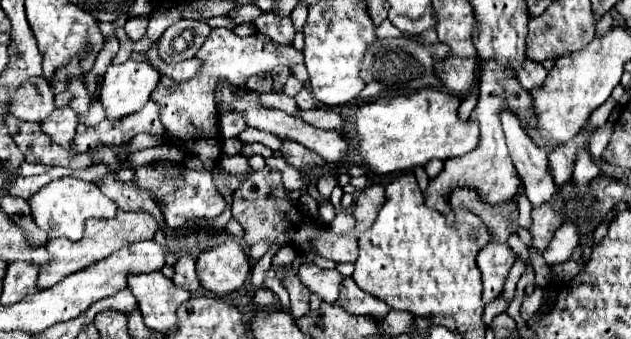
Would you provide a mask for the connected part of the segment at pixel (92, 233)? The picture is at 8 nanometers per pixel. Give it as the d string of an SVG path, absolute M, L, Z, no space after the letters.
M118 210L116 220L86 220L84 238L80 242L72 242L72 240L66 240L66 238L48 240L44 250L46 250L46 254L50 254L50 262L40 266L36 286L38 286L38 290L50 288L52 284L60 282L64 276L70 276L78 270L88 268L90 264L96 264L96 262L108 258L112 252L120 250L122 246L128 246L128 244L140 242L140 240L152 240L156 230L158 230L156 220L150 214L144 214L144 212L122 212L122 210Z

